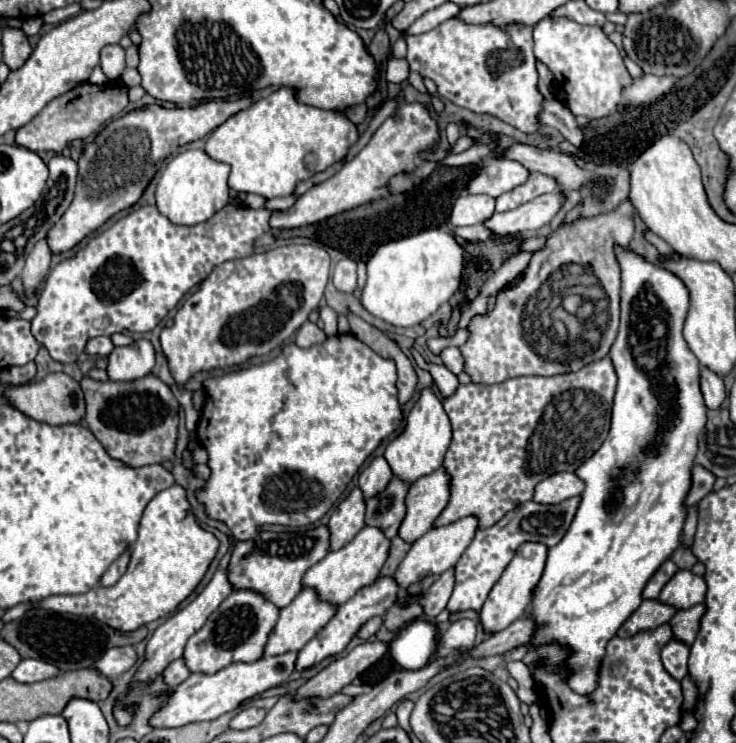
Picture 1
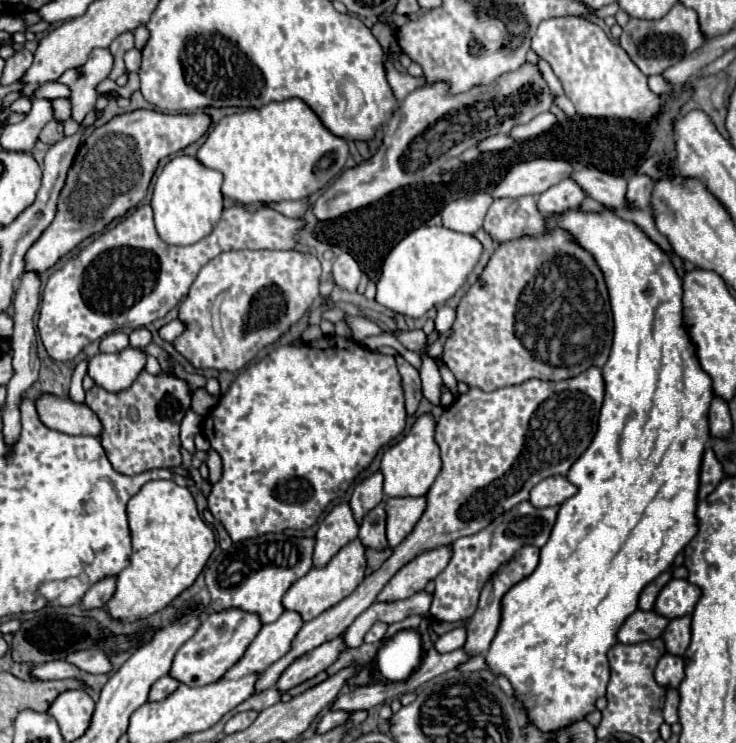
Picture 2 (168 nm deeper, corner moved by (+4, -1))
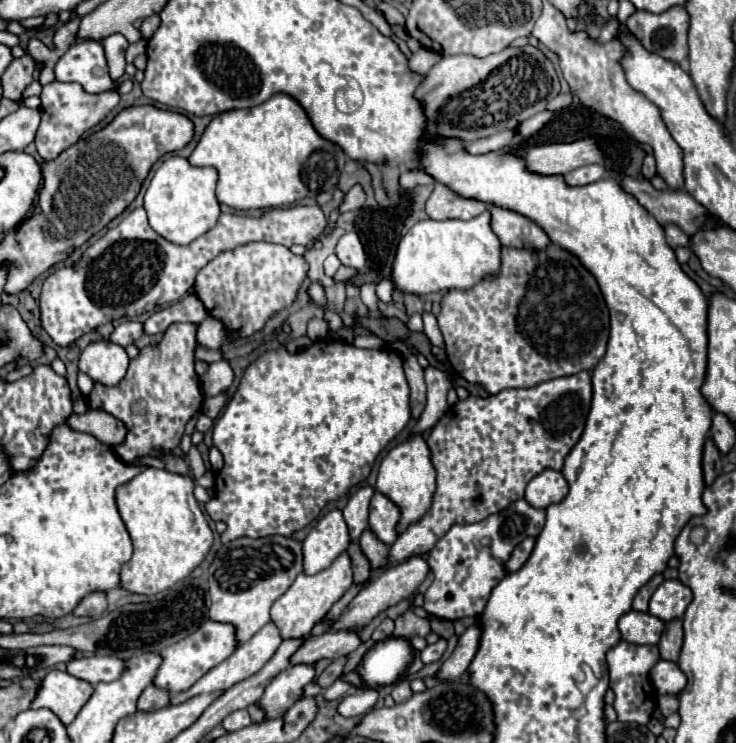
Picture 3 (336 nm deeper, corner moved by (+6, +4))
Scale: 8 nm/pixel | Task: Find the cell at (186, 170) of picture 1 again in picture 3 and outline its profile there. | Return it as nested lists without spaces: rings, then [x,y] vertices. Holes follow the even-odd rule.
[[[186,157],[166,159],[154,173],[146,195],[144,209],[148,211],[150,227],[176,245],[188,245],[190,241],[212,229],[220,217],[220,203],[214,195],[218,171],[214,167],[194,167]]]

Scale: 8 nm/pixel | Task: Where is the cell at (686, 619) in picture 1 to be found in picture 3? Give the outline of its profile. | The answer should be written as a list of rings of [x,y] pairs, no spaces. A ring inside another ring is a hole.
[[[674,619],[674,621],[666,621],[662,639],[658,641],[658,649],[660,649],[660,657],[666,661],[678,661],[680,649],[682,649],[682,619]]]

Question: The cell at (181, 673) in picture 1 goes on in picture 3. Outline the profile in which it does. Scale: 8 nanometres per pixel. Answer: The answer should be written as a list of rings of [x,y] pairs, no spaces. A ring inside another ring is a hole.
[[[148,685],[138,699],[138,709],[140,711],[152,711],[152,709],[160,709],[168,703],[170,703],[170,693],[166,689],[156,687],[156,685]]]

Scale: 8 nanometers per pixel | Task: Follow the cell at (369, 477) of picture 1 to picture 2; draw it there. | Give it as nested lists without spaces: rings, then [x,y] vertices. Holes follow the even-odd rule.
[[[376,472],[374,476],[366,478],[364,482],[360,482],[354,488],[352,498],[350,498],[350,508],[352,508],[352,514],[354,514],[358,524],[362,524],[364,516],[384,500],[382,480],[384,480],[382,472]]]

